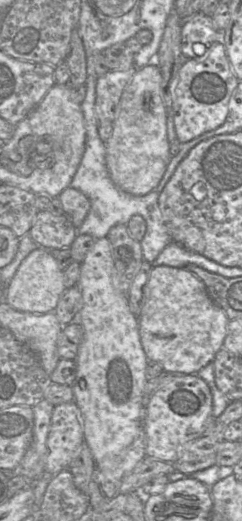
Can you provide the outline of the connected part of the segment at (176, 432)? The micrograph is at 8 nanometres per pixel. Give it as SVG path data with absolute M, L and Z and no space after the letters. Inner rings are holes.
M191 375L174 376L150 397L146 419L146 456L174 463L179 448L201 437L212 419L212 394L207 383Z

